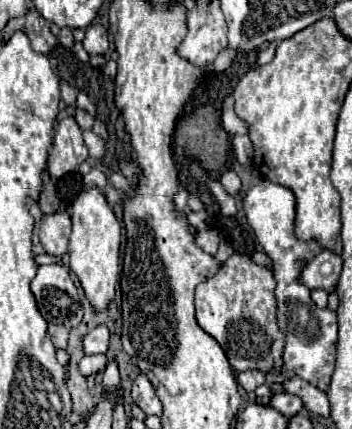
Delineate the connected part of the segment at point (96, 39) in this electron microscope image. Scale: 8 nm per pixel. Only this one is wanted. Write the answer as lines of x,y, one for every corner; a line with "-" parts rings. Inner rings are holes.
93,24
85,30
85,40
83,40
85,50
89,56
101,56
109,50
109,36
107,30
101,24

